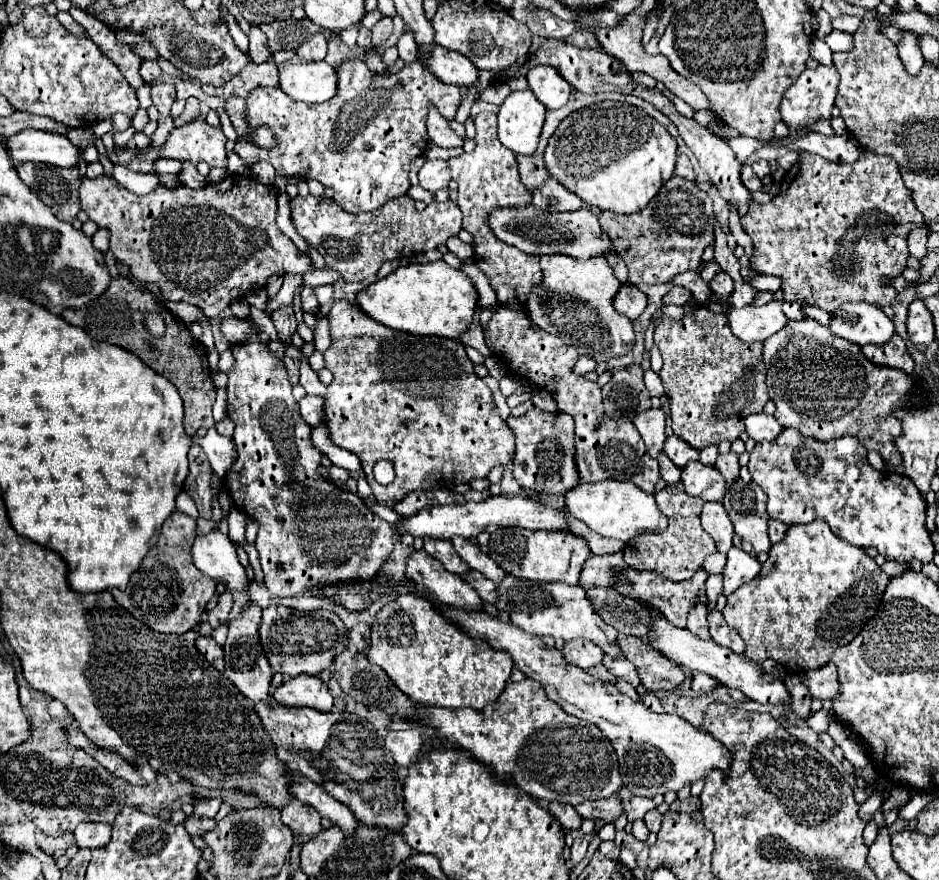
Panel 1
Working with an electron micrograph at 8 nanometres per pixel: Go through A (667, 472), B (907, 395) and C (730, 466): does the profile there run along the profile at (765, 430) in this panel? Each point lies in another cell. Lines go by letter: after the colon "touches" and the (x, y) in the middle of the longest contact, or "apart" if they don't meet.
A: apart
B: touches (778, 421)
C: apart

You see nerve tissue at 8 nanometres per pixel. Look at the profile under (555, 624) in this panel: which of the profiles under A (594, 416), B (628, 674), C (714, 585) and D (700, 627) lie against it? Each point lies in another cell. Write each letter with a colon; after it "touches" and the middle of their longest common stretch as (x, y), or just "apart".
A: apart
B: touches (613, 657)
C: apart
D: apart

